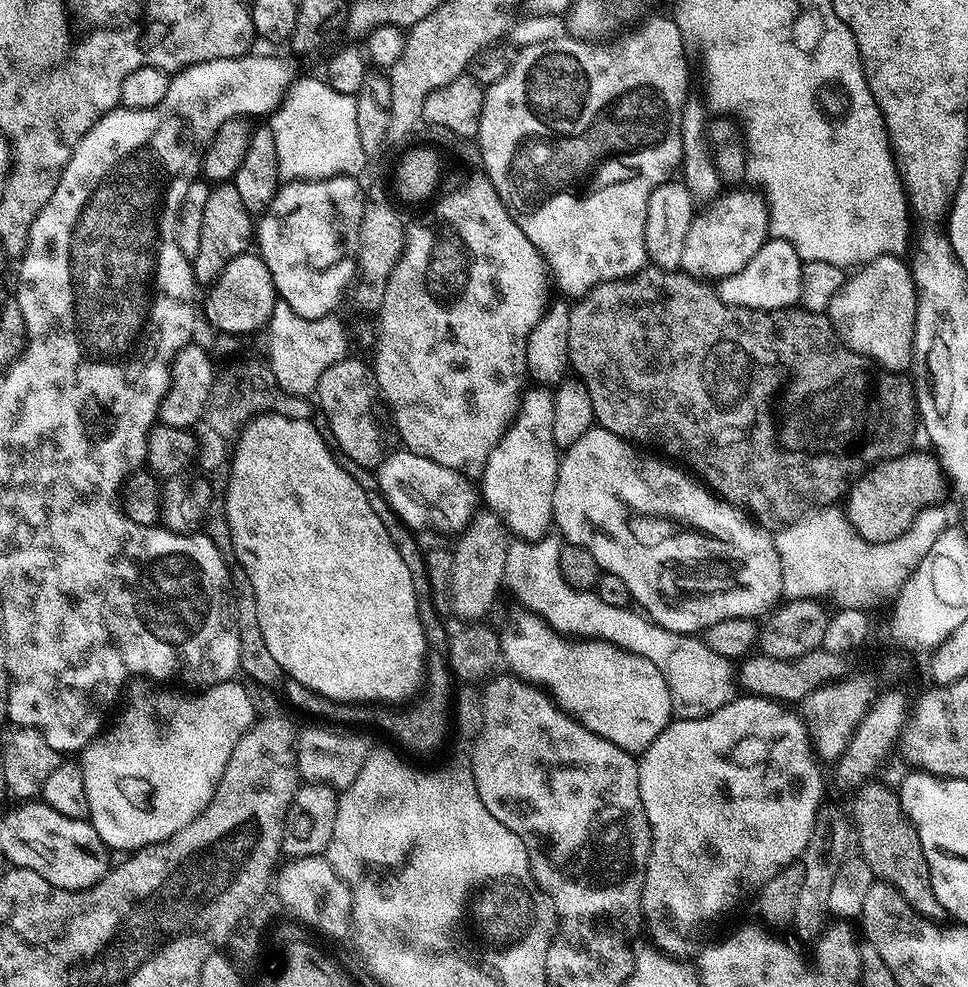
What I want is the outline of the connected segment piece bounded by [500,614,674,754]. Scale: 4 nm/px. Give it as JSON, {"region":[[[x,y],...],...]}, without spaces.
{"region":[[[523,614],[508,629],[503,629],[500,637],[500,651],[502,653],[502,660],[505,665],[509,664],[511,671],[520,676],[521,679],[528,679],[532,683],[539,684],[546,689],[553,700],[568,713],[574,720],[579,720],[582,726],[586,726],[594,734],[598,734],[602,738],[606,738],[610,742],[614,742],[614,746],[618,746],[622,750],[631,752],[633,754],[643,754],[645,750],[652,745],[654,738],[658,738],[658,734],[662,734],[662,730],[667,728],[674,719],[672,713],[672,699],[674,693],[668,687],[668,680],[662,674],[662,670],[658,670],[658,666],[654,666],[654,662],[650,662],[641,656],[635,656],[633,652],[626,652],[623,649],[617,649],[606,642],[569,642],[556,635],[548,628],[540,618],[534,614]]]}

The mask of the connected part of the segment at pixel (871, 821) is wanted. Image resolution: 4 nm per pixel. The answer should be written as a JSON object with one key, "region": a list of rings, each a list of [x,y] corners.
{"region":[[[868,782],[855,793],[851,819],[860,827],[859,855],[867,862],[877,881],[894,886],[902,898],[916,915],[923,916],[925,920],[944,922],[949,919],[948,912],[938,902],[938,894],[934,894],[934,886],[930,882],[930,866],[920,849],[920,839],[916,827],[900,809],[900,798],[895,791],[892,792],[884,784]]]}

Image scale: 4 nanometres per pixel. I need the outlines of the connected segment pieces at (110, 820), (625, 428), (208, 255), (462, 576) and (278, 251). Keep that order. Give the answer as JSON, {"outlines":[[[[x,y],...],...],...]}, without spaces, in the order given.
{"outlines":[[[[235,679],[227,680],[197,691],[195,694],[184,694],[188,696],[179,696],[176,692],[148,692],[145,696],[130,701],[128,709],[121,714],[120,721],[113,728],[111,725],[107,730],[101,732],[92,743],[84,748],[83,752],[79,753],[78,763],[82,770],[82,782],[86,782],[86,802],[90,802],[88,820],[94,826],[94,830],[98,830],[98,838],[102,838],[102,842],[109,850],[116,851],[117,848],[120,854],[131,854],[139,852],[141,848],[150,848],[153,844],[169,840],[171,836],[178,834],[178,830],[182,830],[182,826],[186,826],[194,818],[198,818],[198,814],[202,814],[202,810],[210,802],[210,798],[226,770],[226,762],[230,762],[230,754],[234,754],[234,746],[238,746],[242,734],[248,732],[258,716],[251,698],[248,697],[247,690],[236,683]]],[[[646,266],[641,272],[627,276],[624,280],[611,280],[594,286],[585,296],[579,297],[570,307],[568,367],[572,372],[576,371],[575,379],[588,391],[592,418],[599,427],[610,430],[610,434],[618,434],[618,438],[628,440],[641,449],[655,450],[679,462],[685,469],[695,473],[721,500],[740,508],[760,527],[769,530],[785,528],[787,524],[798,522],[810,512],[843,501],[849,488],[868,469],[881,464],[883,460],[905,455],[913,447],[912,439],[916,432],[918,436],[913,381],[907,375],[881,368],[867,356],[851,352],[825,313],[812,312],[803,306],[766,310],[724,304],[717,289],[709,281],[699,276],[690,276],[683,270],[668,271],[663,267]]],[[[217,183],[209,191],[206,207],[202,209],[202,230],[198,238],[198,254],[190,261],[196,283],[207,286],[226,270],[226,262],[238,258],[243,252],[249,251],[250,243],[254,240],[253,213],[242,206],[242,198],[238,195],[235,183]]],[[[491,510],[477,511],[464,531],[459,533],[456,548],[452,552],[452,599],[450,607],[461,616],[461,621],[476,622],[492,608],[496,600],[496,591],[502,588],[506,570],[506,550],[510,543],[510,533],[504,521]]],[[[332,176],[326,180],[293,180],[291,182],[281,183],[276,189],[276,197],[270,202],[267,212],[263,213],[258,220],[258,255],[266,262],[270,272],[270,278],[276,287],[276,295],[294,314],[298,314],[307,320],[317,320],[323,316],[333,315],[337,311],[336,307],[340,304],[340,299],[344,296],[344,291],[353,283],[357,275],[356,255],[360,250],[360,231],[362,230],[362,214],[364,213],[364,201],[366,199],[365,189],[360,188],[361,181],[355,176]]]]}

